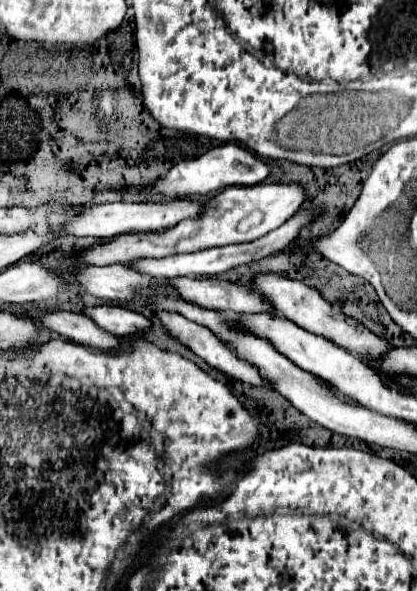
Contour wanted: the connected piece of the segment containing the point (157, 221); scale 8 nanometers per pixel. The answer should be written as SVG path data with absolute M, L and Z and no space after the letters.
M182 199L182 201L166 201L166 203L100 203L100 205L92 205L88 209L82 211L82 215L70 215L62 227L60 227L60 235L74 235L74 237L116 237L122 233L136 233L136 231L164 231L174 227L178 221L188 219L188 217L198 217L202 211L204 203L198 201L190 201L190 199Z

